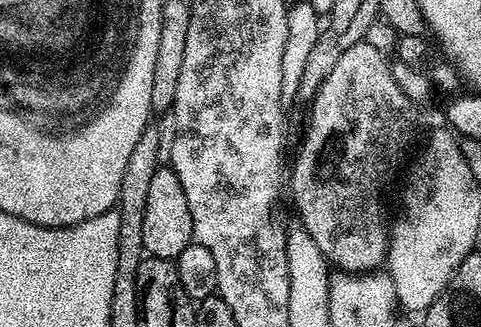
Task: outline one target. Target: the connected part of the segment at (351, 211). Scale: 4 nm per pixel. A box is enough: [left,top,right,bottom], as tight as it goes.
[291,41,417,275]

